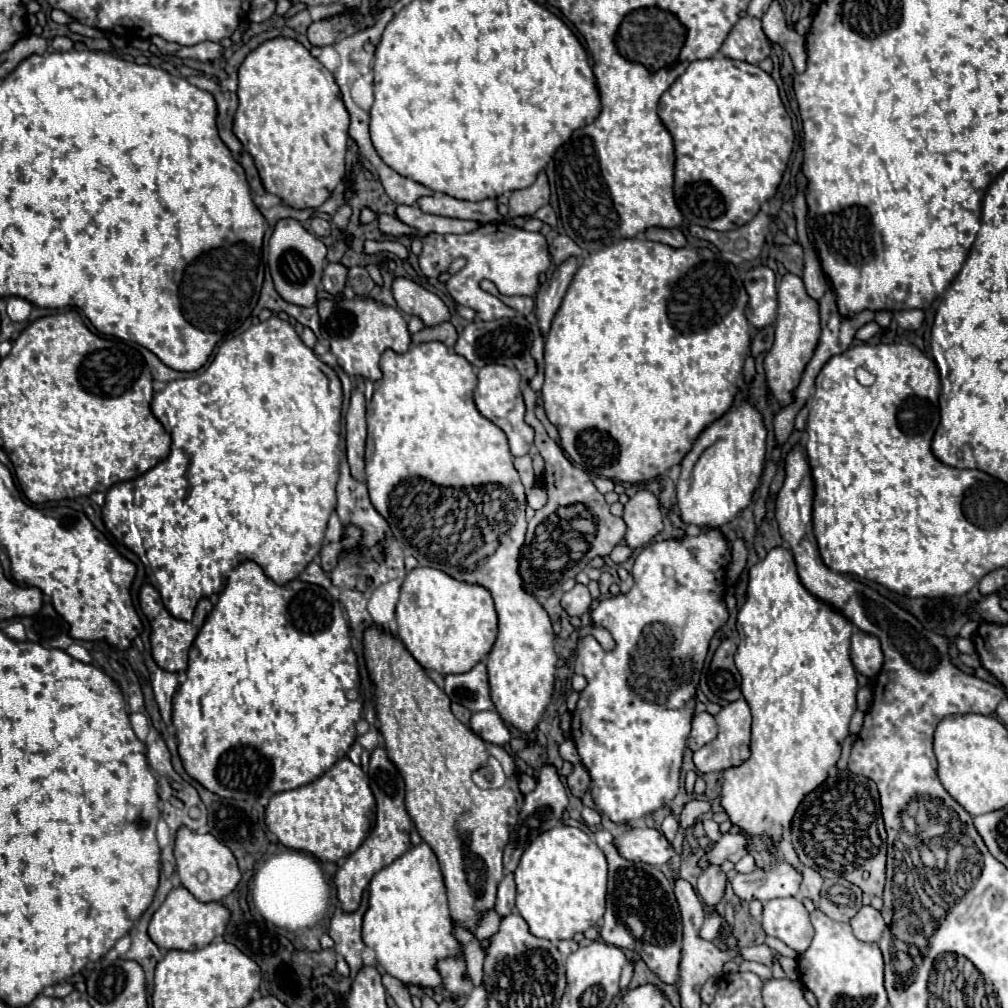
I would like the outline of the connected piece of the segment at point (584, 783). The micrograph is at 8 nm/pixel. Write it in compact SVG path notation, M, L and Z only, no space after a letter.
M575 765L571 775L567 777L567 787L569 791L577 797L577 799L583 799L583 795L589 791L589 785L591 785L591 775L589 771L585 769L585 765Z

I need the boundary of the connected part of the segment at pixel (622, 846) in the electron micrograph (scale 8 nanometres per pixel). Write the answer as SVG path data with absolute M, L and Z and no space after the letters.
M627 827L613 843L621 857L635 863L665 865L671 857L675 857L675 851L667 843L665 835L651 827Z

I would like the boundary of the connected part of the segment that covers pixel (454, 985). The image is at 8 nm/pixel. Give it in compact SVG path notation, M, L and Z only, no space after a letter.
M445 959L437 963L437 969L443 975L445 991L457 993L457 995L469 995L473 991L473 983L469 979L463 979L465 973L465 961L463 959Z

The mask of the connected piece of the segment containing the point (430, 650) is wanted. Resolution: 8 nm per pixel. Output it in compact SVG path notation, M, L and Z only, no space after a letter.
M415 567L401 585L397 627L399 639L417 663L447 677L467 673L485 661L497 637L497 613L485 587L453 581L453 577L439 569Z

